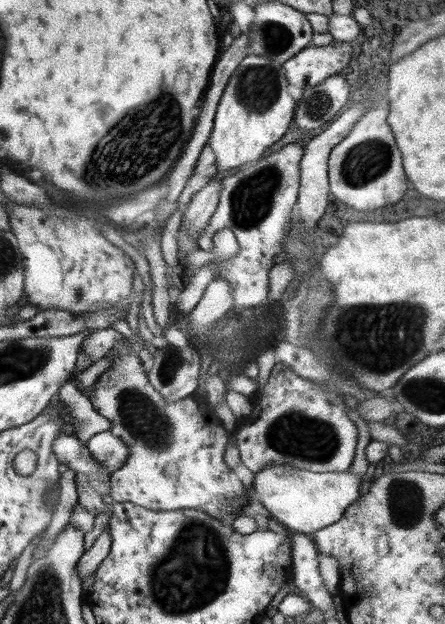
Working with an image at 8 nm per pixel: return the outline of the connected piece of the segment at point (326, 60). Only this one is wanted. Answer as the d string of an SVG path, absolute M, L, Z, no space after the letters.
M335 41L330 46L308 46L283 62L286 78L292 86L308 88L338 74L350 62L352 44Z

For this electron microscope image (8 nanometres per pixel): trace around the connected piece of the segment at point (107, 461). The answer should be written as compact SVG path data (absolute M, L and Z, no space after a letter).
M109 431L94 434L92 438L88 439L86 447L96 457L96 461L100 461L112 473L125 465L124 462L130 454L128 445Z

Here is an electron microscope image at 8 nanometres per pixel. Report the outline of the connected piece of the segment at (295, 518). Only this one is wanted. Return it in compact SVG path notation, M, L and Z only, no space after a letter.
M290 465L266 466L256 472L252 483L253 494L248 504L259 501L278 522L292 532L311 536L316 530L340 520L344 511L360 498L362 479L349 471L317 473L292 468Z

